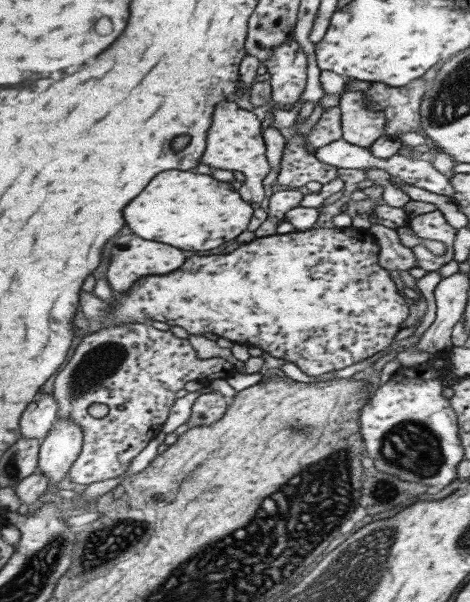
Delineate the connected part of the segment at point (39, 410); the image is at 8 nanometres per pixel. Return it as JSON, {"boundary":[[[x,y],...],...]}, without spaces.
{"boundary":[[[42,394],[38,400],[32,400],[20,417],[20,435],[24,439],[41,441],[54,426],[56,411],[56,402],[50,394]]]}

